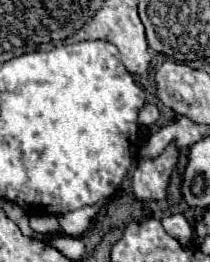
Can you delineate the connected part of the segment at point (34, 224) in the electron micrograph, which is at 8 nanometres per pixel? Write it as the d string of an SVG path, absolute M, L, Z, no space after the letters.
M31 216L31 230L39 234L61 234L57 216Z

